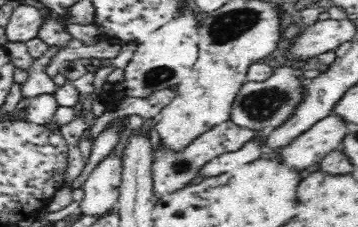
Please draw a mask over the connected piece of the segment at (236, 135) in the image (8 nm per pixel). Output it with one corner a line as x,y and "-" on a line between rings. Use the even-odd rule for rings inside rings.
230,119
227,123
221,123
219,127
213,127
211,131
199,135
194,142
183,152
175,153
167,149
157,149
155,151
155,161
153,161
153,190
154,194
161,199
164,195
173,193
179,189
190,185
190,182
198,177
201,170
211,159
220,157
229,152
242,149
248,141
255,138
265,138
268,131
253,131
247,128
236,126

